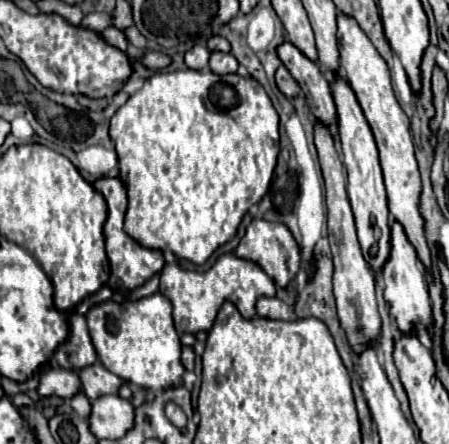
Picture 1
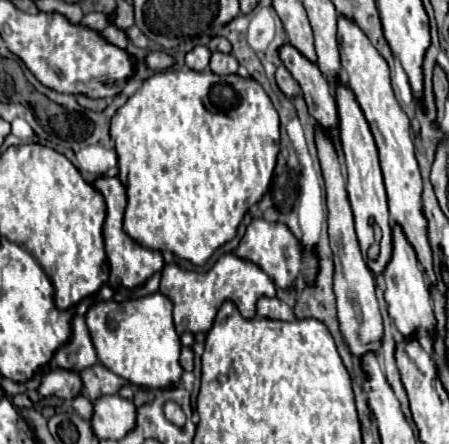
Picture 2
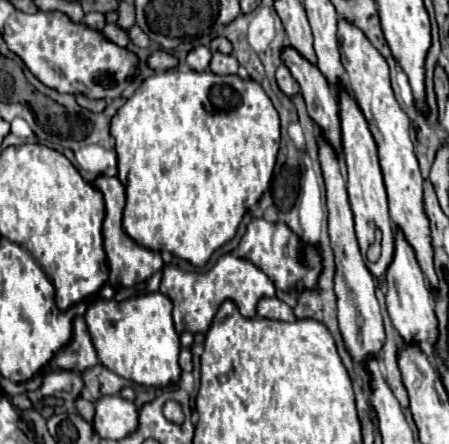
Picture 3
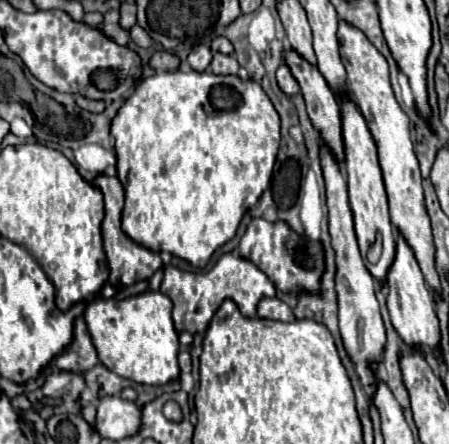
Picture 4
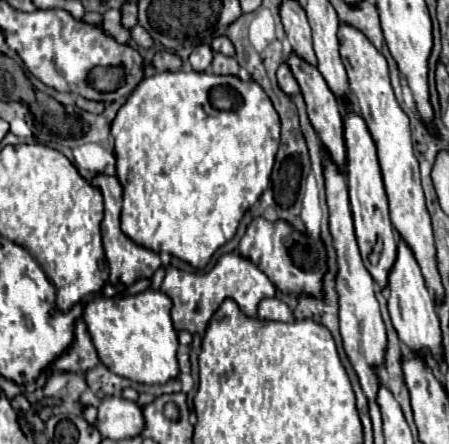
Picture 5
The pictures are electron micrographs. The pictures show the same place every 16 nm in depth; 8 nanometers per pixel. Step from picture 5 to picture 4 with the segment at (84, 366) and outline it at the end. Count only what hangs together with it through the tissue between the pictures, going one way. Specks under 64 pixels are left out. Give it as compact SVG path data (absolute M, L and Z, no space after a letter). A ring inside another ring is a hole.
M78 318L74 322L74 340L72 340L72 344L62 354L56 356L54 364L56 364L58 370L80 372L80 374L84 374L88 368L94 368L98 364L96 348L92 344L92 338L88 336L88 328L86 328L82 318Z

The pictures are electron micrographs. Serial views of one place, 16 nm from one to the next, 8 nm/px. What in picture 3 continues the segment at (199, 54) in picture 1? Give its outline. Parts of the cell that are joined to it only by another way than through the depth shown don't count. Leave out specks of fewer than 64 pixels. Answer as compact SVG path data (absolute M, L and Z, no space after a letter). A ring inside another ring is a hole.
M198 46L198 48L194 48L194 50L188 54L188 58L186 58L188 66L194 68L194 70L198 70L198 72L206 70L206 68L210 66L210 60L212 60L212 52L210 52L208 46Z

